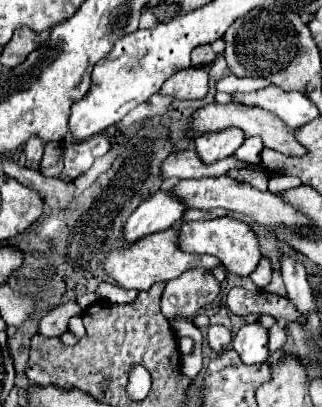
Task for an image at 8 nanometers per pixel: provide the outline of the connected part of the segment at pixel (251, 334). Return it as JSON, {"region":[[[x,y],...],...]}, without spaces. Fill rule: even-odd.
{"region":[[[260,322],[244,324],[234,340],[232,348],[240,354],[244,364],[262,364],[270,356],[268,352],[268,330]]]}

